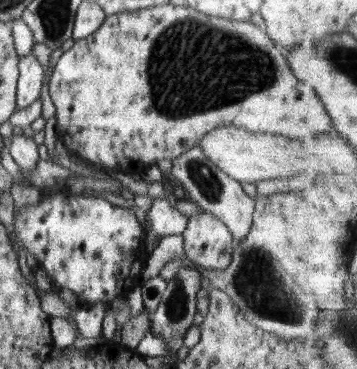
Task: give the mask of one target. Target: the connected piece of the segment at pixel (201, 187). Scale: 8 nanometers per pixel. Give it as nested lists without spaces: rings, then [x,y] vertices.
[[[197,145],[172,161],[171,175],[181,183],[181,196],[195,202],[202,211],[221,219],[231,231],[235,243],[243,241],[252,226],[255,198],[247,196],[239,181],[221,172]]]

